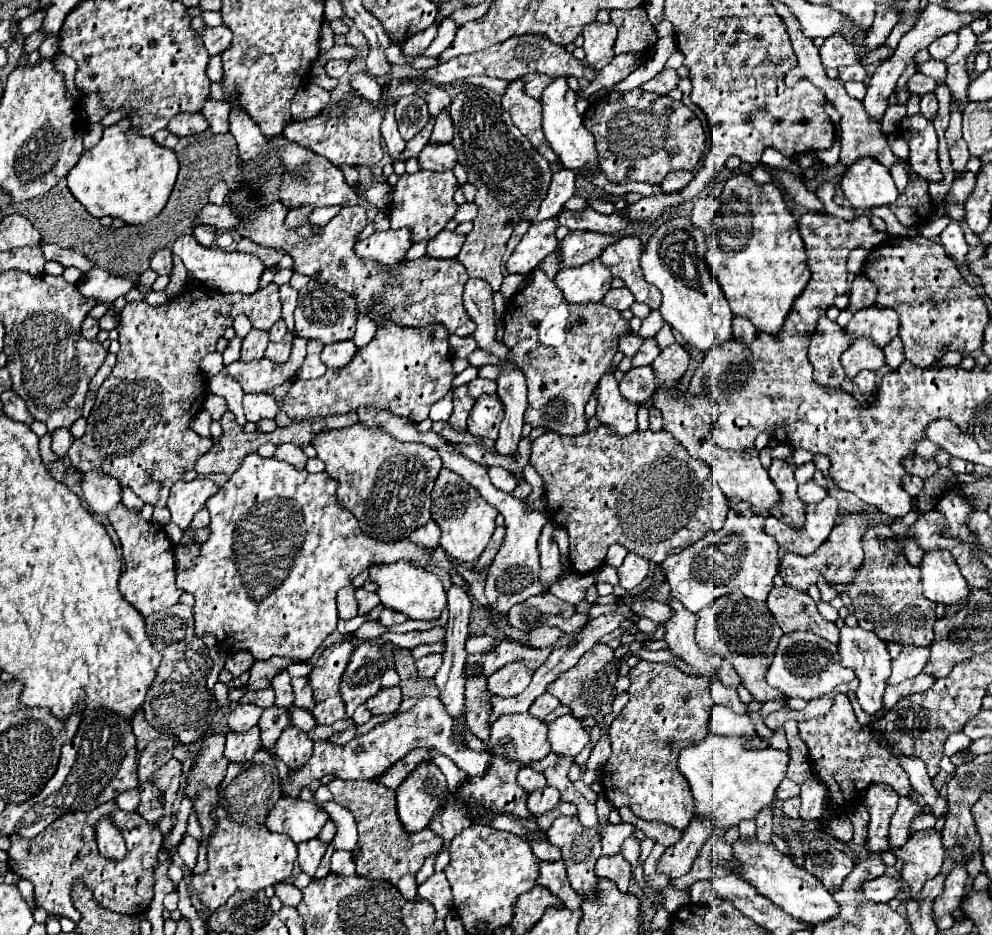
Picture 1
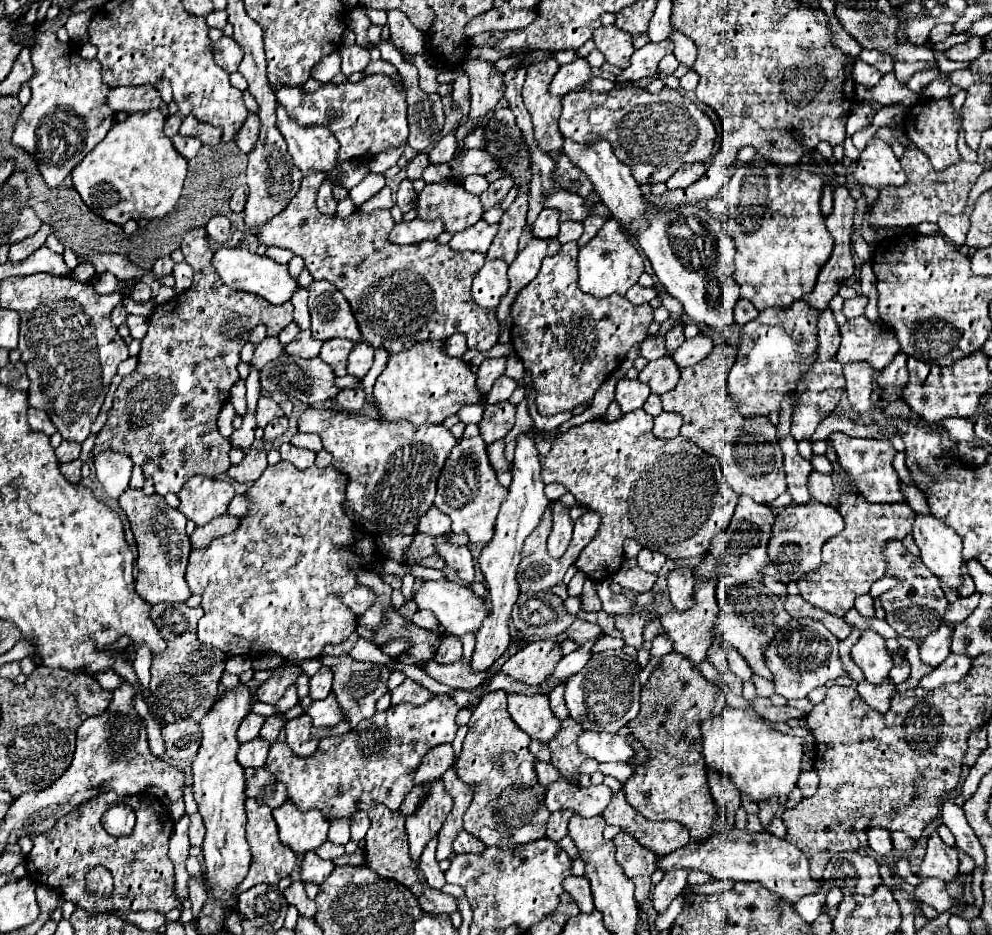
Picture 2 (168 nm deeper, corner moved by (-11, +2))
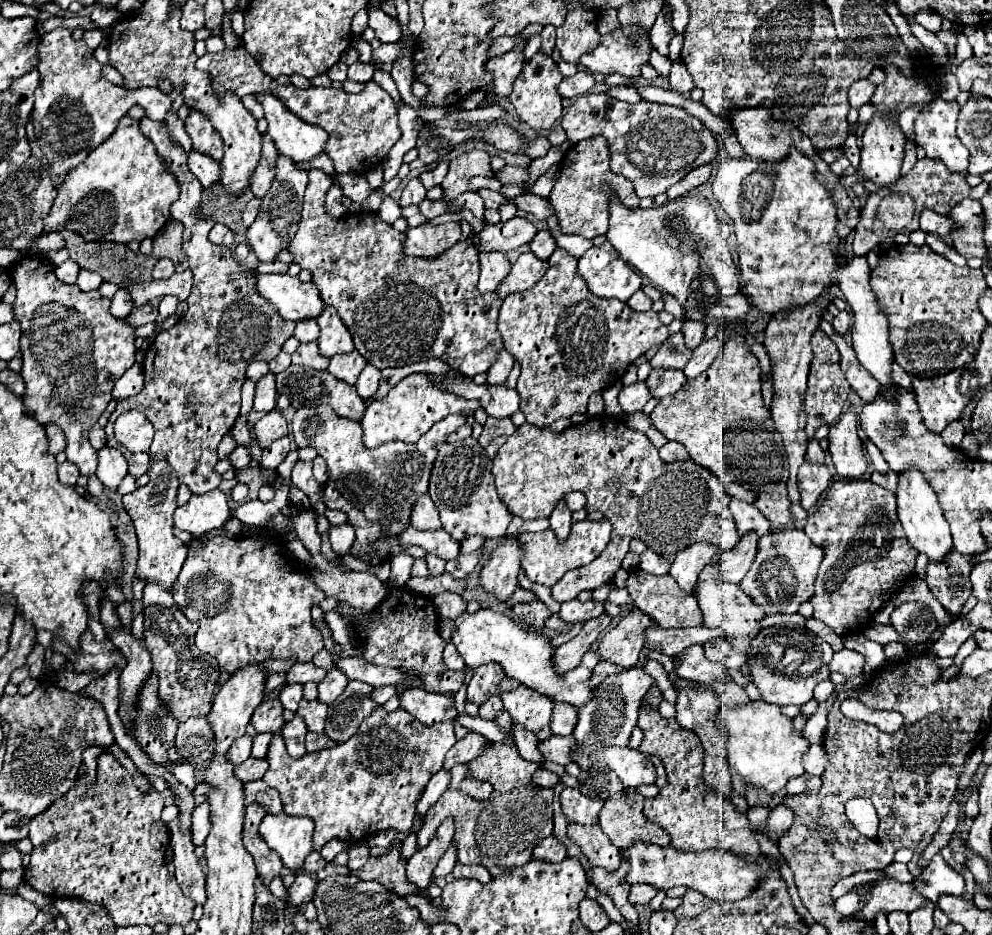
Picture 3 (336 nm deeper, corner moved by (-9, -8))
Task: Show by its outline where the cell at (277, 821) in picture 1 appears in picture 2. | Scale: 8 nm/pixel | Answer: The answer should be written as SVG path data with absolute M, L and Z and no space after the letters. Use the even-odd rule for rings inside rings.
M285 801L281 807L273 809L273 819L279 829L279 839L293 853L303 855L305 851L315 851L327 841L329 823L317 809L299 811L293 801Z

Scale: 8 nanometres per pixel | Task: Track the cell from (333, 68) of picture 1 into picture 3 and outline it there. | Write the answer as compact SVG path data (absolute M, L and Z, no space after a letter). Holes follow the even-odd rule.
M353 63L353 65L349 65L349 69L347 69L347 79L351 79L351 81L359 81L359 83L367 83L367 81L371 81L371 77L373 77L373 65L369 65L369 63Z

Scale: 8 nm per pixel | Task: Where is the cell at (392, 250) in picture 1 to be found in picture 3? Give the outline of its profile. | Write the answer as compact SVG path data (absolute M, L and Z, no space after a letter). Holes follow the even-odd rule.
M455 221L443 225L423 223L419 227L409 227L405 231L403 253L415 257L441 255L447 247L453 247L461 235L461 225Z

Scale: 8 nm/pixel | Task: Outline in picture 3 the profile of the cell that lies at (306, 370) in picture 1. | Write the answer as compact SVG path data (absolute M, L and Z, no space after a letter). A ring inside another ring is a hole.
M351 351L351 353L345 353L345 355L333 355L329 359L327 371L331 375L335 375L337 379L343 379L349 385L355 385L355 379L359 377L359 371L365 365L367 365L367 361L357 351Z

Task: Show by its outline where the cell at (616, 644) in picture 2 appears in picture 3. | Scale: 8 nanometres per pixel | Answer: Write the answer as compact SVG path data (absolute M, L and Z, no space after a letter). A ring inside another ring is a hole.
M479 609L475 613L463 611L459 617L453 619L451 641L455 643L457 651L461 653L469 669L475 669L489 661L501 663L505 669L505 675L519 679L523 685L535 689L541 695L547 695L555 701L571 703L575 707L587 703L587 699L591 699L593 695L593 687L589 685L591 669L578 666L569 675L557 677L551 667L553 647L549 647L549 639L539 635L537 631L521 629L511 617L503 613L497 613L491 609Z

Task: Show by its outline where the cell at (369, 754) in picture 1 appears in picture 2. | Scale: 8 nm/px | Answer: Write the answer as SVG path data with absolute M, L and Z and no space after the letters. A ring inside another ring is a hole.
M435 695L431 701L423 705L391 705L387 711L383 713L377 711L371 719L361 721L361 725L357 725L345 735L321 739L317 751L309 757L299 757L289 749L287 743L275 741L271 743L269 759L265 767L277 777L277 781L285 783L289 799L301 811L319 809L327 821L349 819L355 811L359 809L369 811L377 803L389 807L391 811L397 811L405 795L413 789L413 773L417 771L417 765L421 765L421 757L431 747L441 743L451 743L455 739L455 733L459 729L459 725L455 723L457 711L459 707L449 695Z

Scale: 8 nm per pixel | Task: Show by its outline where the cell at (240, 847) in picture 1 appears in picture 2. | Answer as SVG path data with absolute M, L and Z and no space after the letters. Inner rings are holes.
M247 799L245 805L247 805L247 841L249 841L251 851L253 851L253 863L251 863L251 869L249 869L247 877L237 887L237 895L243 893L243 891L247 891L249 887L253 887L257 883L277 885L297 865L297 855L279 841L279 833L277 833L277 825L273 821L271 809L267 805L257 803L255 799Z

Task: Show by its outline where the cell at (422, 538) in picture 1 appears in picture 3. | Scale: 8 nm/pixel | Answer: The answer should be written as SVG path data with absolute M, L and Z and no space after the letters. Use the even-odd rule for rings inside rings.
M423 495L423 497L417 499L413 513L411 513L411 525L417 531L437 531L441 527L439 511L435 509L429 495Z

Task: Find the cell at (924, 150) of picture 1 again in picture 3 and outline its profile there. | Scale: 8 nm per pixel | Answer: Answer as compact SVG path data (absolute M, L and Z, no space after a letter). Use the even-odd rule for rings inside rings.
M937 97L927 109L923 109L919 113L919 117L915 119L915 145L919 145L927 157L931 159L939 159L945 163L945 167L951 173L963 175L967 177L969 171L969 151L961 145L961 141L955 135L955 121L957 121L957 113L959 113L959 103L957 101L945 101L941 97Z

